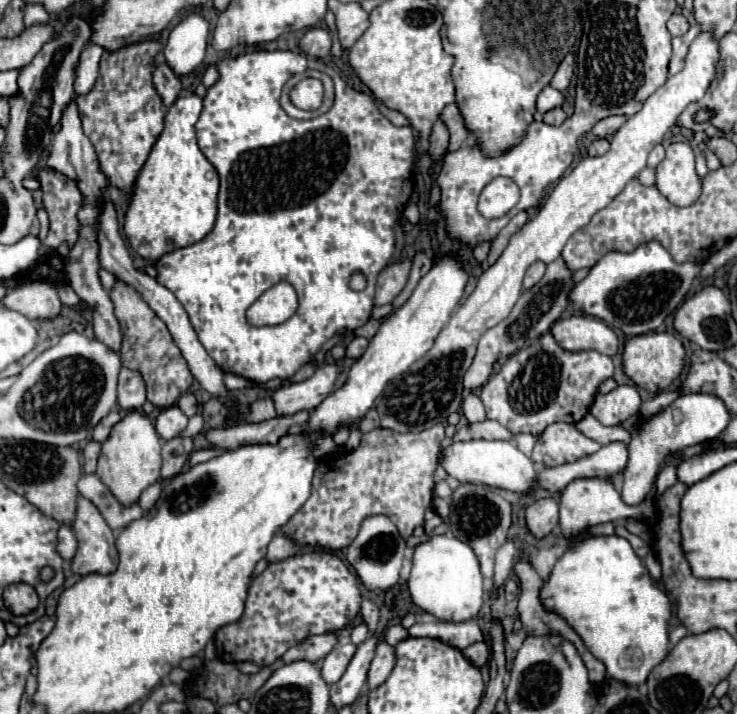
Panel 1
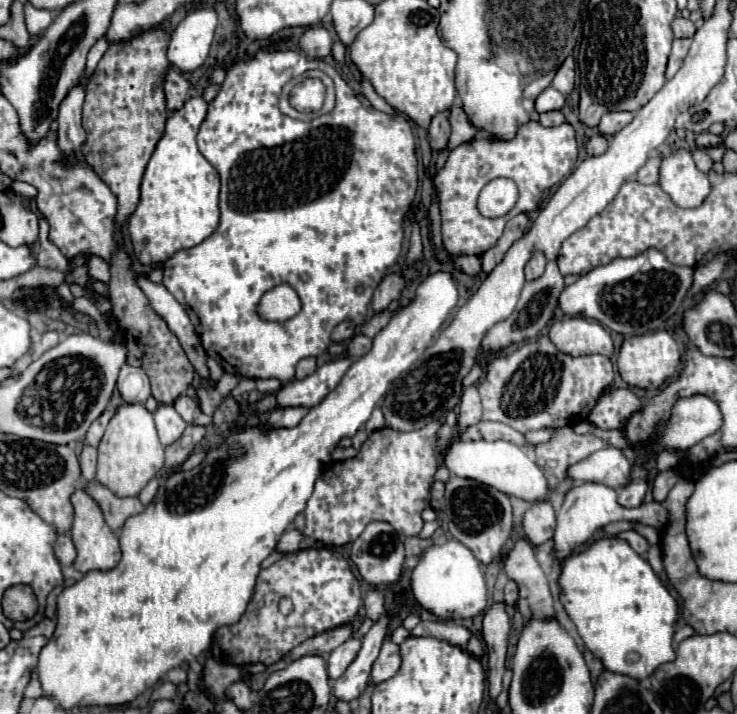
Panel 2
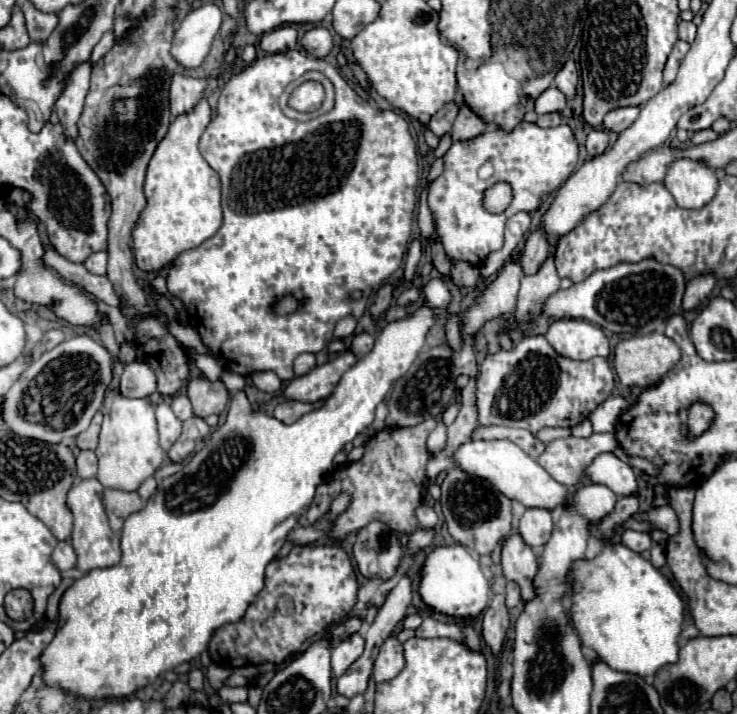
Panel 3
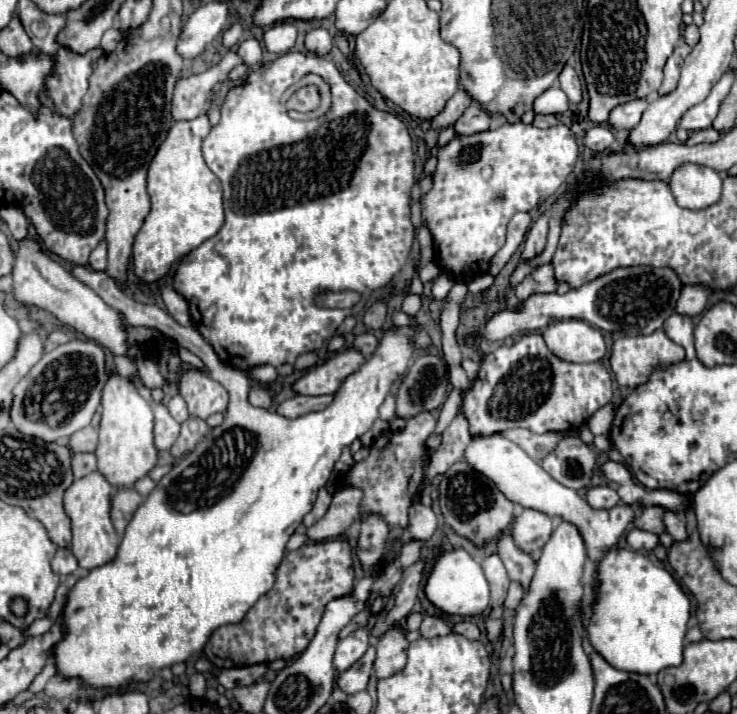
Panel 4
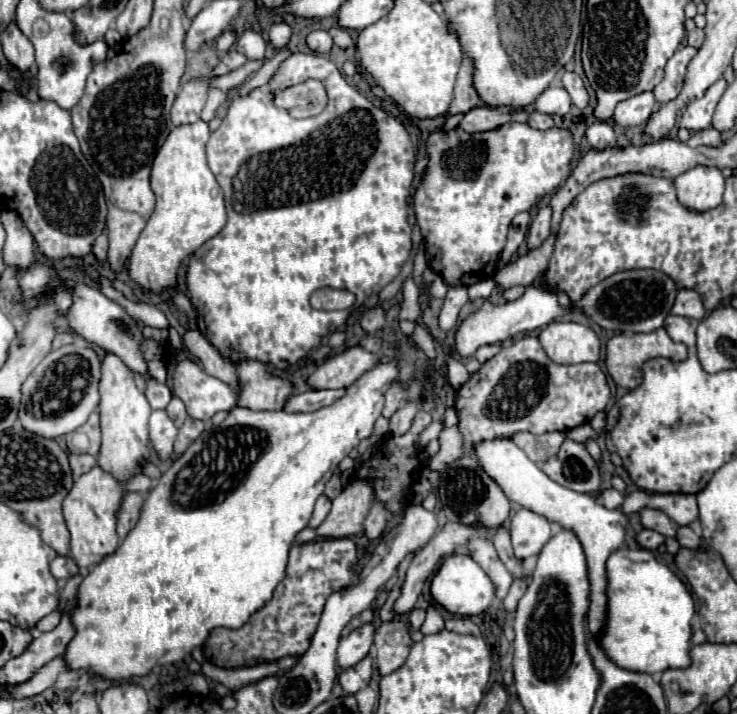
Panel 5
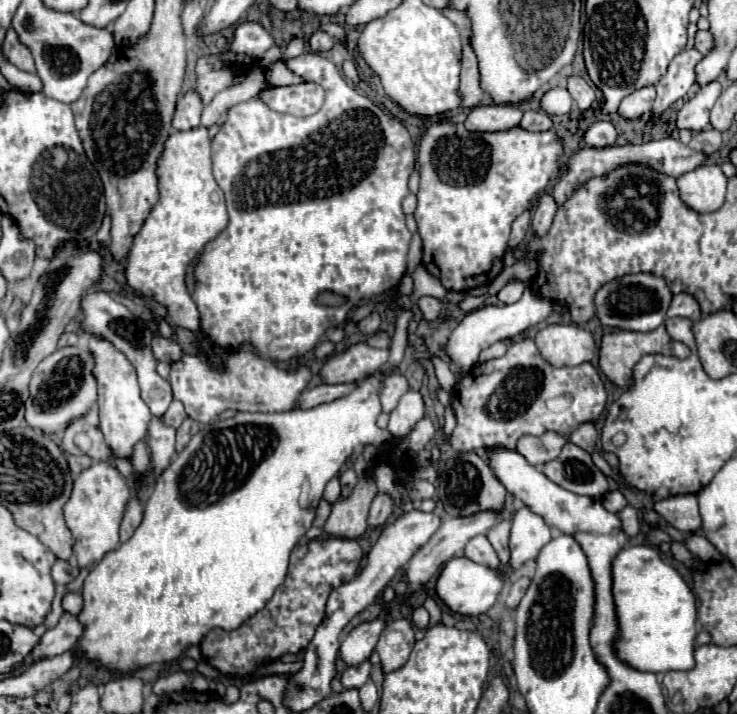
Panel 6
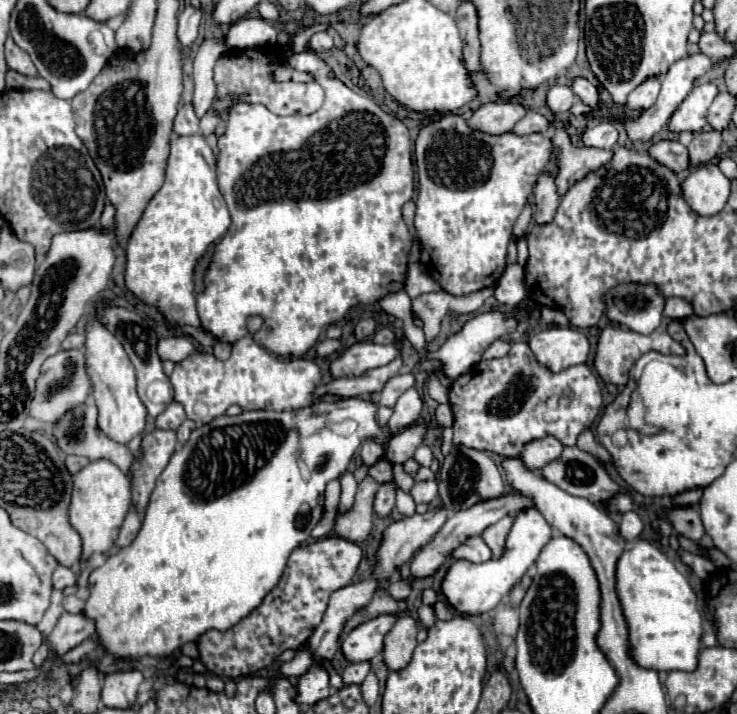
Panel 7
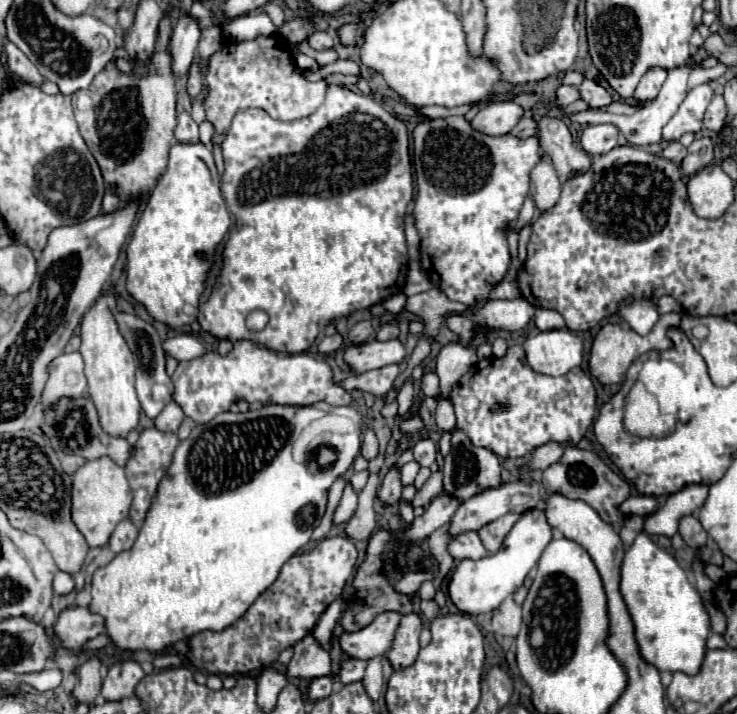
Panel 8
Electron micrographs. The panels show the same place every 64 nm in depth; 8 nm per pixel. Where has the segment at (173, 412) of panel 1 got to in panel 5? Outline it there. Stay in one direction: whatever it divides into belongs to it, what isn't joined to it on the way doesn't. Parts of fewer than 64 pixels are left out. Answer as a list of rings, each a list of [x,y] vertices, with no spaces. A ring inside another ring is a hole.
[[[154,410],[150,416],[150,444],[162,460],[174,454],[172,444],[176,440],[176,434],[178,428],[168,418],[168,414],[164,410]]]

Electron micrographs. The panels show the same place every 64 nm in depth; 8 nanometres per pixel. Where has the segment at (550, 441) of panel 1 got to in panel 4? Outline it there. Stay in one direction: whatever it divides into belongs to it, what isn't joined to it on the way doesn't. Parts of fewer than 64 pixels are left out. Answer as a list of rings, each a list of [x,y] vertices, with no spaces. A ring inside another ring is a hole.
[[[566,436],[556,450],[542,460],[542,468],[560,484],[572,490],[592,486],[592,474],[600,452],[608,452],[608,436],[596,436],[594,448],[588,448],[580,438]]]

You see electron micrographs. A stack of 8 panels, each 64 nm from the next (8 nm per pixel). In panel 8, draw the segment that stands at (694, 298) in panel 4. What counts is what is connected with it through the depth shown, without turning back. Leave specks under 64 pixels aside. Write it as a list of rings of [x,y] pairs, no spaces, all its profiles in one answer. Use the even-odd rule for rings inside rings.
[[[662,296],[662,298],[658,298],[658,300],[656,300],[656,306],[658,306],[658,312],[660,312],[660,314],[672,312],[672,310],[682,312],[682,308],[678,306],[678,302],[676,302],[672,296]]]

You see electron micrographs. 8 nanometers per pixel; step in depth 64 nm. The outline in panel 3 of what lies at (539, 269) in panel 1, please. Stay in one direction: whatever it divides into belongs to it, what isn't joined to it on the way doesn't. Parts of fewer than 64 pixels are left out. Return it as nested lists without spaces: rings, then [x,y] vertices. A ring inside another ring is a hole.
[[[540,224],[530,232],[530,236],[526,238],[524,248],[522,248],[520,266],[522,266],[524,274],[534,274],[546,260],[546,254],[548,254],[548,240],[546,240],[546,230]]]

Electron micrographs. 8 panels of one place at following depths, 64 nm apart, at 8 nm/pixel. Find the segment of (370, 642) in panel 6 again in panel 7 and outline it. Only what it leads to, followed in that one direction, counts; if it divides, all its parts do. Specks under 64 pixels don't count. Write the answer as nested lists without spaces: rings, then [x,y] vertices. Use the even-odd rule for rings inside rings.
[[[382,614],[354,628],[342,640],[342,652],[346,660],[362,662],[362,660],[372,660],[376,654],[380,654],[384,648],[384,636],[392,630],[394,622],[396,622],[396,616]]]

